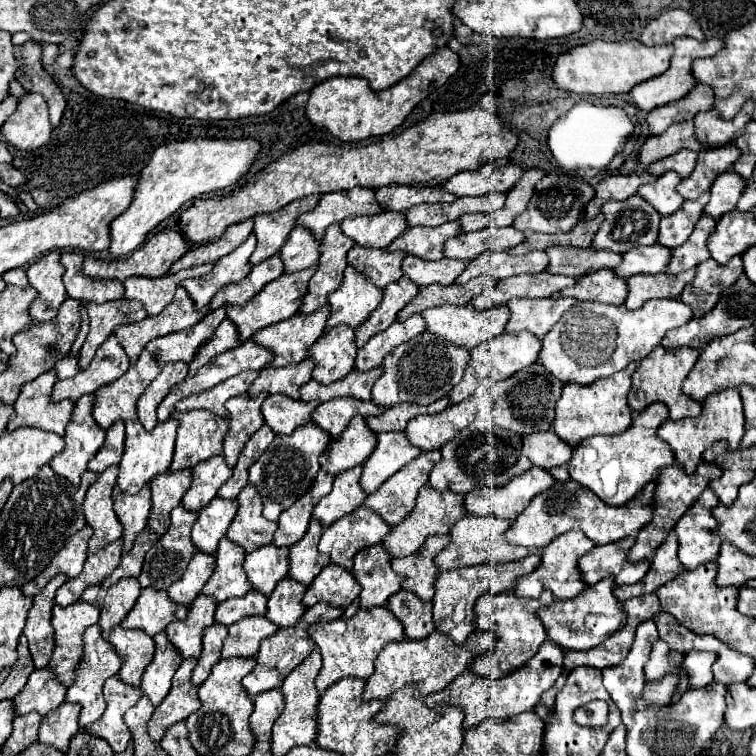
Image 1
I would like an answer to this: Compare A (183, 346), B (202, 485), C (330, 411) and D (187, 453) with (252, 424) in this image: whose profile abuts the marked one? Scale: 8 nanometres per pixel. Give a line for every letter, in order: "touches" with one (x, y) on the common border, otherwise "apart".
A: apart
B: touches (226, 460)
C: apart
D: touches (226, 434)

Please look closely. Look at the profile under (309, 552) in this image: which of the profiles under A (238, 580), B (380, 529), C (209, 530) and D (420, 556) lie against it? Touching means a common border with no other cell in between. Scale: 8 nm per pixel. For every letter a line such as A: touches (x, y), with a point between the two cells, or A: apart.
A: apart
B: touches (318, 547)
C: apart
D: apart

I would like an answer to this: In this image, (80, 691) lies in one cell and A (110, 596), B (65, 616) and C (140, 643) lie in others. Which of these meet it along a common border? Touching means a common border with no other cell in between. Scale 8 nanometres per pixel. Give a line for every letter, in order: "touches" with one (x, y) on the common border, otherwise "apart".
A: touches (101, 632)
B: touches (82, 653)
C: touches (119, 653)

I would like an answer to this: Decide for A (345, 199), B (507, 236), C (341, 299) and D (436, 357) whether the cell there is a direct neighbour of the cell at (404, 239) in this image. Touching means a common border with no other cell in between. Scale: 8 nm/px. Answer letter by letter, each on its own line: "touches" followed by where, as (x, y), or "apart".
A: apart
B: touches (446, 241)
C: apart
D: apart

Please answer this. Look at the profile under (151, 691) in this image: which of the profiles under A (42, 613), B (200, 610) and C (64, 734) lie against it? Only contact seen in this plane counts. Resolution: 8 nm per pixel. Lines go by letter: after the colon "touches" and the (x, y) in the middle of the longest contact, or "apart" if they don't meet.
A: apart
B: touches (173, 644)
C: apart

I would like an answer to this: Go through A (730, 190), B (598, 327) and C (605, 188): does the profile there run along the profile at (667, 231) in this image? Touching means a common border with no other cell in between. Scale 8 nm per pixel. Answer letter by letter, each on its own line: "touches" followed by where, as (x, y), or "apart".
A: touches (708, 200)
B: apart
C: apart

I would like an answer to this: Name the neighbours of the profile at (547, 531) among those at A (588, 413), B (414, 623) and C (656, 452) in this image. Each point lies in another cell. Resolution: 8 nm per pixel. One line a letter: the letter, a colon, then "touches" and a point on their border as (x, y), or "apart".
A: apart
B: apart
C: touches (606, 502)

